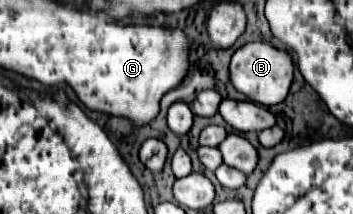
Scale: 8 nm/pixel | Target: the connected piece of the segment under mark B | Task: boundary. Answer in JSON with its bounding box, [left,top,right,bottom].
[229,42,293,106]

